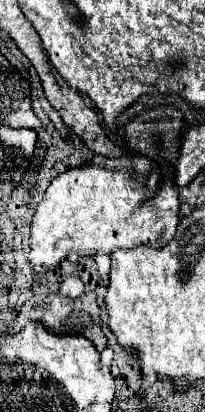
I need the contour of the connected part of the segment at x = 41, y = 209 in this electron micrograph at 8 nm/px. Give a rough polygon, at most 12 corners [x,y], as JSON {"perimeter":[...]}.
{"perimeter":[[84,164],[50,182],[32,220],[44,276],[72,254],[166,246],[180,198],[152,170]]}

